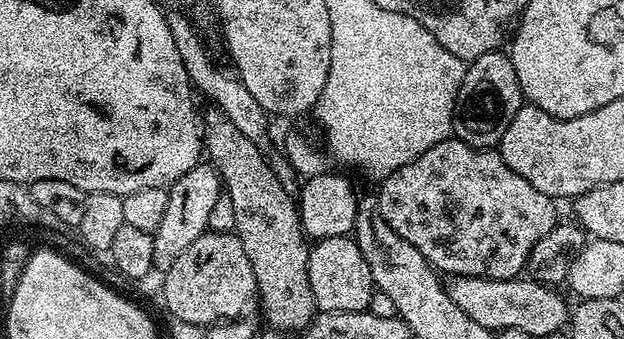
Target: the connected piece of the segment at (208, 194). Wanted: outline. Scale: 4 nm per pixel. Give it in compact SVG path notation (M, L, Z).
M201 162L182 178L170 185L168 188L168 201L166 202L166 214L162 214L162 222L158 222L158 230L152 233L154 244L154 265L157 269L166 270L198 238L203 232L209 231L210 210L214 208L214 202L222 195L222 181L216 172L215 166L210 162Z

